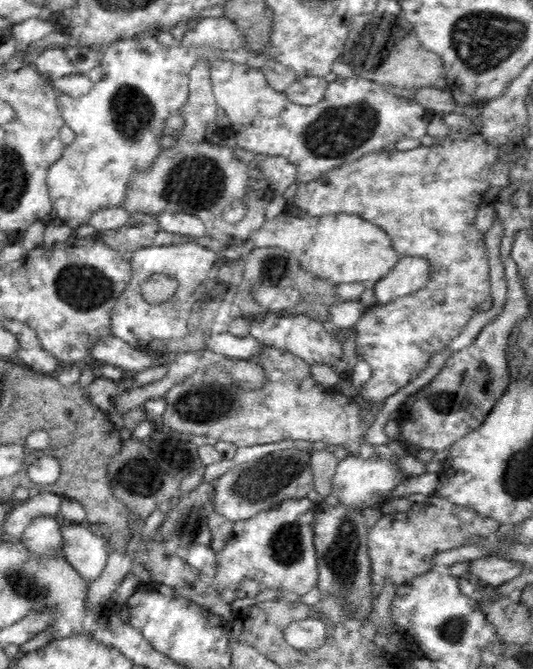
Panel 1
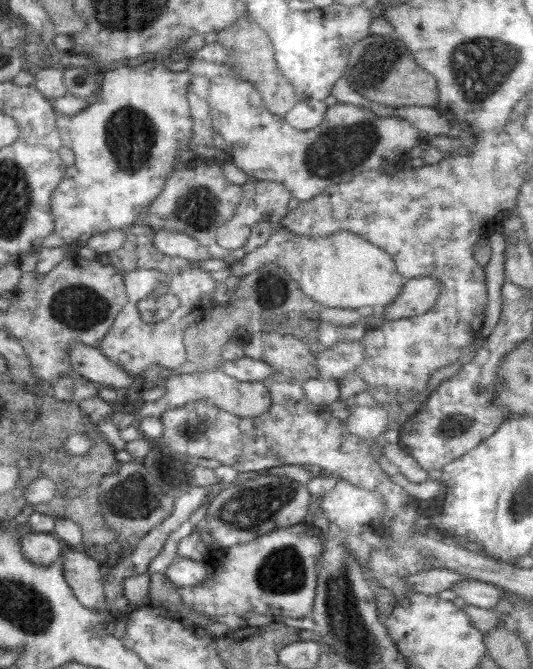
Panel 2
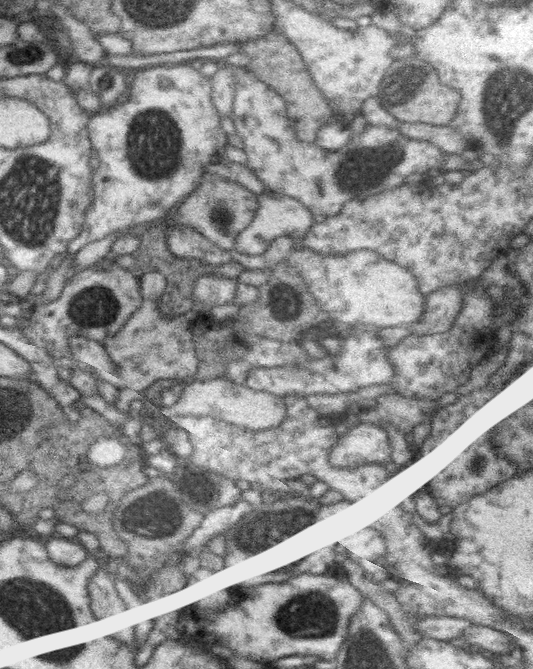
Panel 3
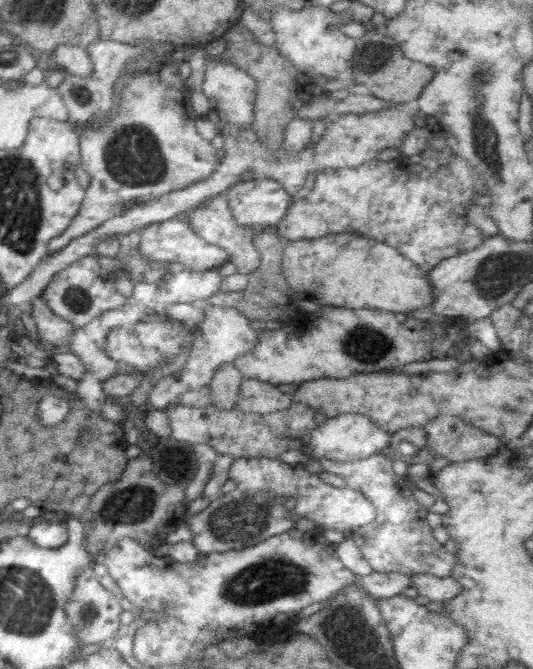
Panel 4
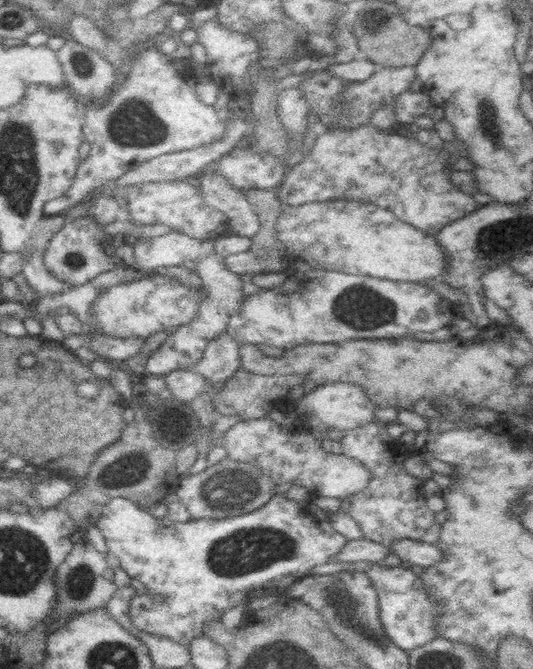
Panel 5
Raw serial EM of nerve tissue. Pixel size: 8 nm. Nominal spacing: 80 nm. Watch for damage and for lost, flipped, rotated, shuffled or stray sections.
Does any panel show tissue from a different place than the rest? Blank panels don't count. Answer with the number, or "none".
none

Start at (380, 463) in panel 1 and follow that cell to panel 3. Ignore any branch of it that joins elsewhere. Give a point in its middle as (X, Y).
(362, 549)

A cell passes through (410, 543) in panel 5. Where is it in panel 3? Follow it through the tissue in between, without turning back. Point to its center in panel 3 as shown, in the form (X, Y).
(477, 636)

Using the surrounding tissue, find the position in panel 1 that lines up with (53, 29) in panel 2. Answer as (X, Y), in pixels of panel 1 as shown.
(54, 8)

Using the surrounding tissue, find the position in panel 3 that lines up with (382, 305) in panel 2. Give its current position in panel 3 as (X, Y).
(396, 323)

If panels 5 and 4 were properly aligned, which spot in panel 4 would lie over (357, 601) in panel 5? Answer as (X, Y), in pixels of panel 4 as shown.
(364, 635)

